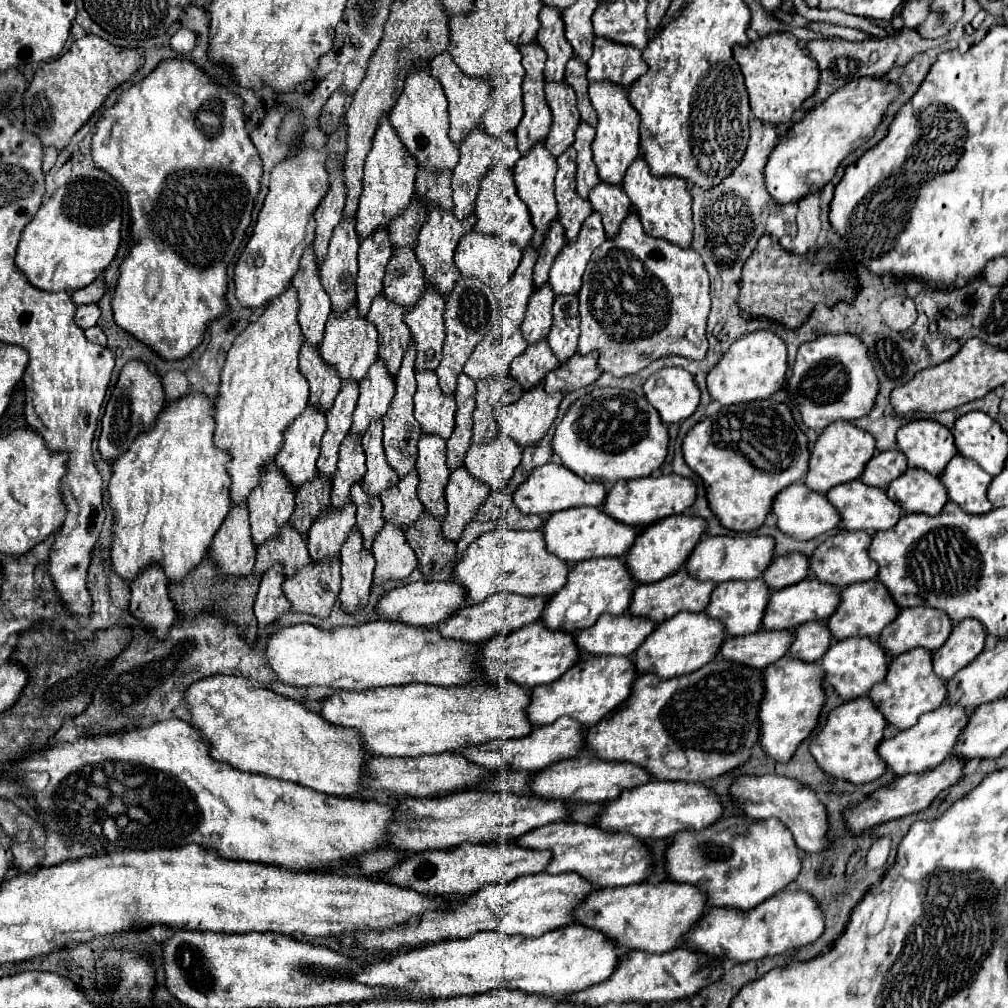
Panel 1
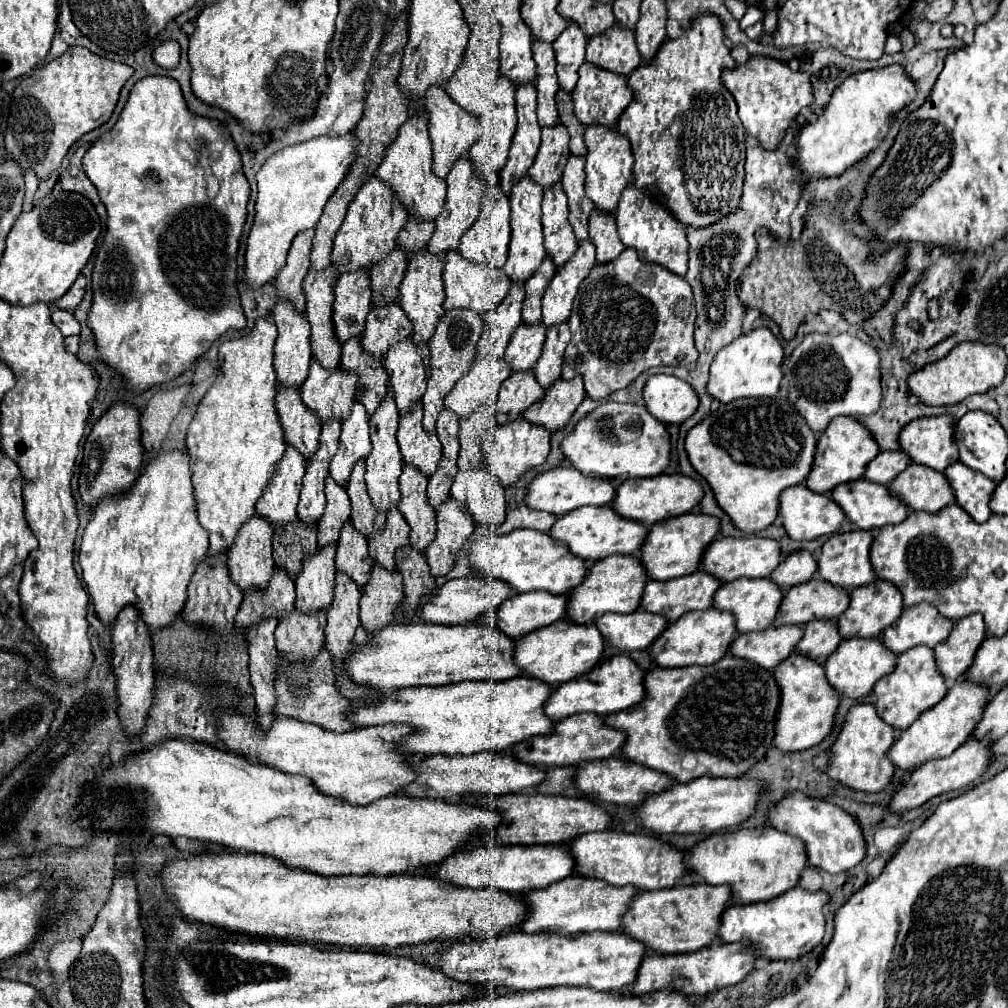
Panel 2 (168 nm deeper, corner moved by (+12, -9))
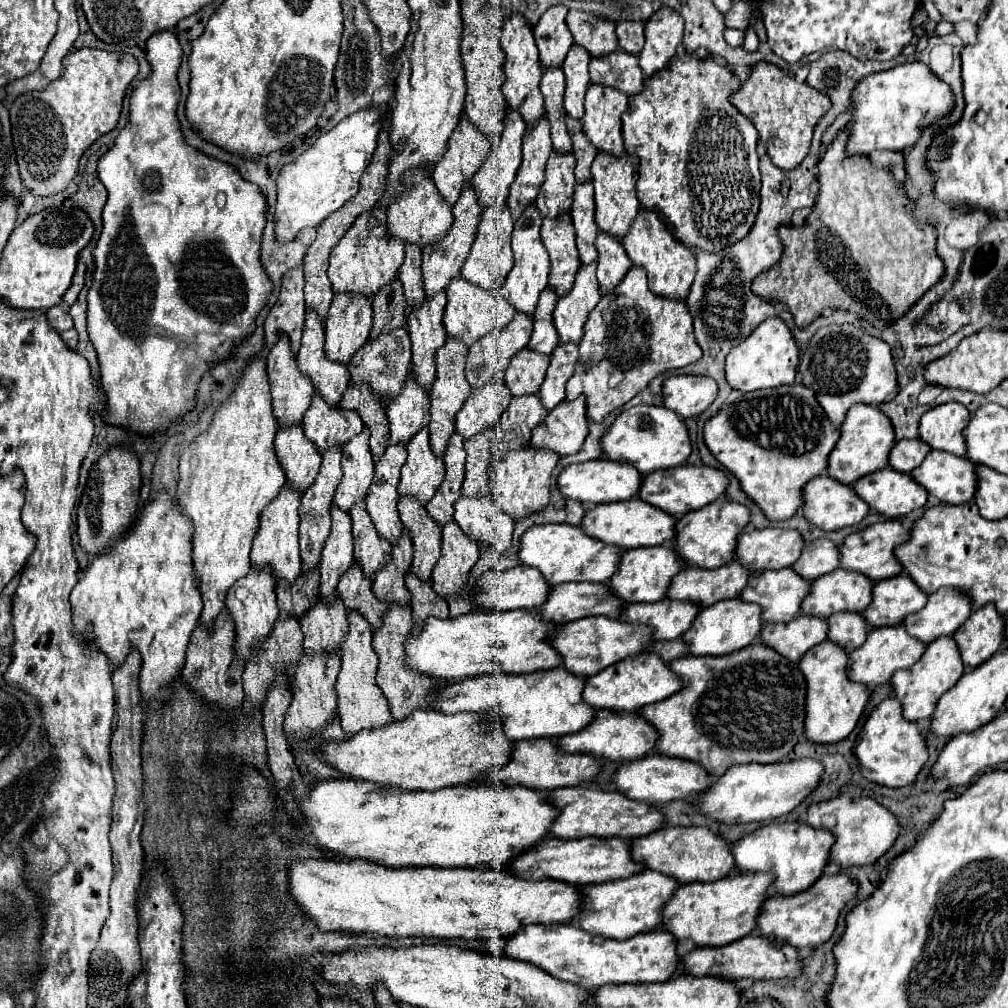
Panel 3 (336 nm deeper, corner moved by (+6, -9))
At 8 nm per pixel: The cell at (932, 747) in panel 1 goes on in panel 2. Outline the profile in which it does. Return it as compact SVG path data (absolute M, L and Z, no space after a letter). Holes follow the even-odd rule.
M966 678L956 680L956 684L936 706L924 710L908 730L900 732L900 738L890 748L890 760L898 768L916 768L928 760L950 756L974 732L976 724L984 714L984 706L988 704L988 696L990 696L988 686L968 682Z

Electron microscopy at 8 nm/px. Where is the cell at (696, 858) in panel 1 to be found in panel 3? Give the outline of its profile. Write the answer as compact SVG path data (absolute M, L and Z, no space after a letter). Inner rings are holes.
M784 822L768 824L742 836L736 844L732 844L730 852L740 874L770 872L776 878L774 888L778 894L796 894L810 888L822 876L822 868L828 864L832 844L834 836L828 830L816 830L800 822Z

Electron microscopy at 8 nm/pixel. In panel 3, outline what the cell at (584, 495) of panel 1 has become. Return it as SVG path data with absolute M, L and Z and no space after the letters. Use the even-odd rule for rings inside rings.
M602 458L582 462L582 464L570 464L558 476L560 492L566 498L582 502L582 504L604 504L604 502L620 502L620 500L632 498L632 496L638 494L640 482L642 482L642 474L636 472L634 466L608 462L608 460L602 460Z

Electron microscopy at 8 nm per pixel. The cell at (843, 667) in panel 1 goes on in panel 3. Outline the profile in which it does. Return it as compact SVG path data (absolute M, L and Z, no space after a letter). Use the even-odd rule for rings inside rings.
M898 624L898 626L886 626L886 628L872 628L868 632L866 642L860 648L856 648L854 652L850 652L848 678L852 682L864 684L868 688L886 684L896 670L906 670L912 664L916 664L918 658L924 652L924 648L926 648L926 644L918 642L916 638L910 638L906 634L906 630L902 628L902 624Z

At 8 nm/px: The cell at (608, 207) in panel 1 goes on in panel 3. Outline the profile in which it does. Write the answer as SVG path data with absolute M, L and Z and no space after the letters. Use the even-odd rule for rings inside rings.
M598 232L596 248L598 248L598 282L602 292L610 292L628 272L630 260L626 260L626 250L622 248L622 242L614 240L614 236L606 232Z

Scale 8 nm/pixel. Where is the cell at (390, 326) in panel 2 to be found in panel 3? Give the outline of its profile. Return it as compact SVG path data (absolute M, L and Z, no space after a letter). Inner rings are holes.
M398 328L394 332L384 332L382 336L378 336L378 340L368 340L356 354L354 360L350 360L348 370L352 374L352 384L360 384L360 382L368 382L374 392L388 402L392 396L396 396L406 380L406 374L412 366L412 340L406 328Z

